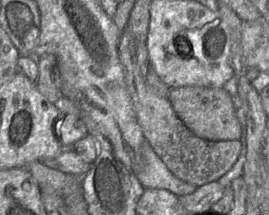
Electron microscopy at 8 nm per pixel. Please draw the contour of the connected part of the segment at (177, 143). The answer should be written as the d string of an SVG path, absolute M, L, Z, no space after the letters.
M124 29L119 38L119 57L127 89L137 114L144 137L168 169L179 179L195 186L218 181L238 160L242 143L240 140L210 141L196 136L175 113L167 97L161 97L147 84L136 63L137 43Z

